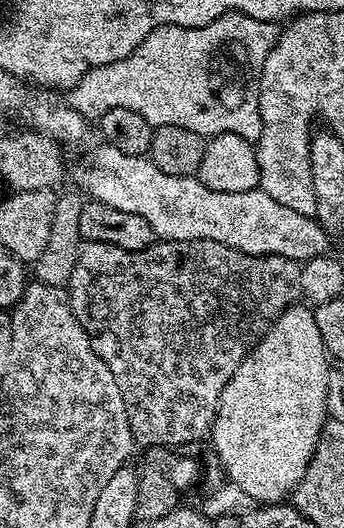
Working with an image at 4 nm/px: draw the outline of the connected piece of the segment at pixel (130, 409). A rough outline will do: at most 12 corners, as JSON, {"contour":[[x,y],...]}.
{"contour":[[213,240],[81,243],[69,304],[148,448],[198,443],[301,299]]}

